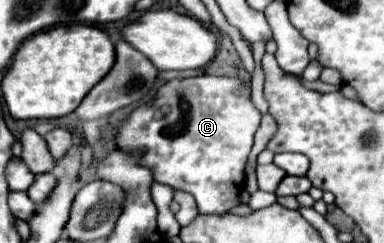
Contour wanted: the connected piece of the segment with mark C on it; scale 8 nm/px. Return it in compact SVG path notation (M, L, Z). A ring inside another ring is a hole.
M201 75L167 81L153 103L137 107L127 117L117 131L117 145L123 151L147 149L141 163L153 169L155 181L191 193L199 213L229 213L241 205L245 163L261 121L247 93L251 93L247 83L229 77Z

